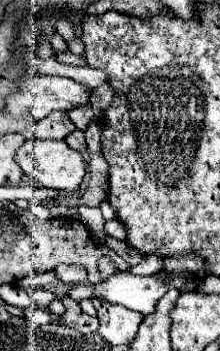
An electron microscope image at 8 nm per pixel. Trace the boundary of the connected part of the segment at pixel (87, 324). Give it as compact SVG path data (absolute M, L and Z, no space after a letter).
M62 294L60 296L60 300L64 302L64 306L66 306L66 314L62 316L62 322L66 324L66 326L70 326L70 328L74 328L74 330L78 330L78 332L82 332L82 334L92 334L96 328L98 328L98 318L94 316L88 316L88 314L84 314L82 310L80 310L80 306L74 302L74 300L70 300L66 294Z

